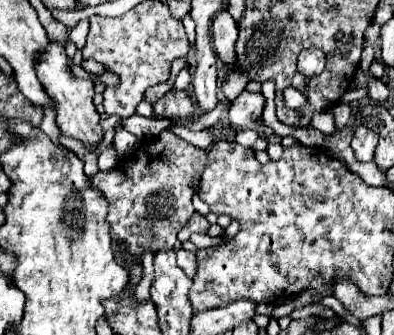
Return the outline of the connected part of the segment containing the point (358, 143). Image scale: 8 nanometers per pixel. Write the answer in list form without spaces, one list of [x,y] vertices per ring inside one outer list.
[[[358,126],[354,130],[354,138],[352,138],[352,148],[354,154],[360,162],[370,162],[374,158],[374,150],[378,144],[378,134],[366,126]]]

